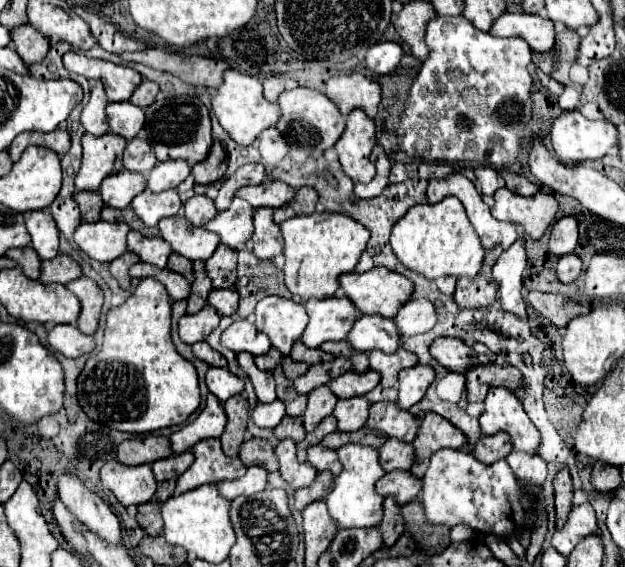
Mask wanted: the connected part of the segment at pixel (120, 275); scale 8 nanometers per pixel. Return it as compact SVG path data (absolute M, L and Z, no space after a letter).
M124 253L124 255L120 255L118 259L114 259L112 263L110 263L110 273L118 279L118 283L120 283L120 287L122 289L128 289L130 287L130 275L128 275L128 269L134 265L134 263L138 263L140 261L140 257L136 255L136 253Z

